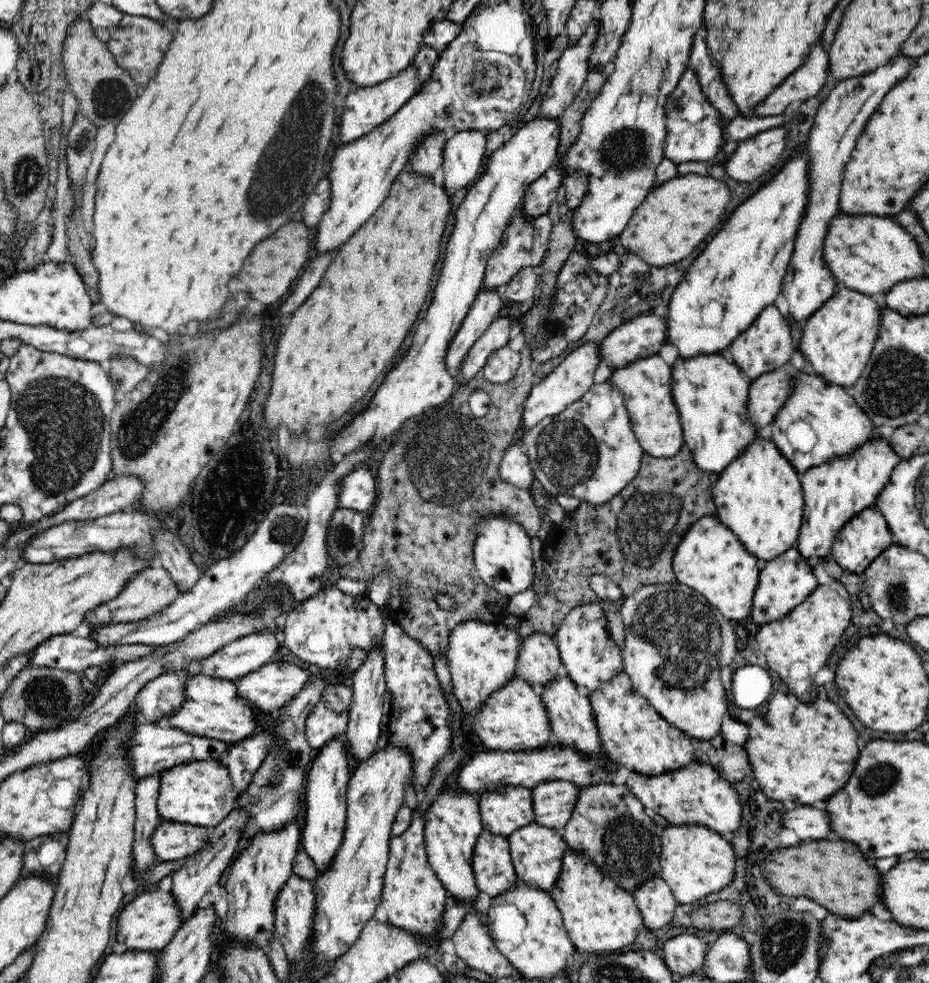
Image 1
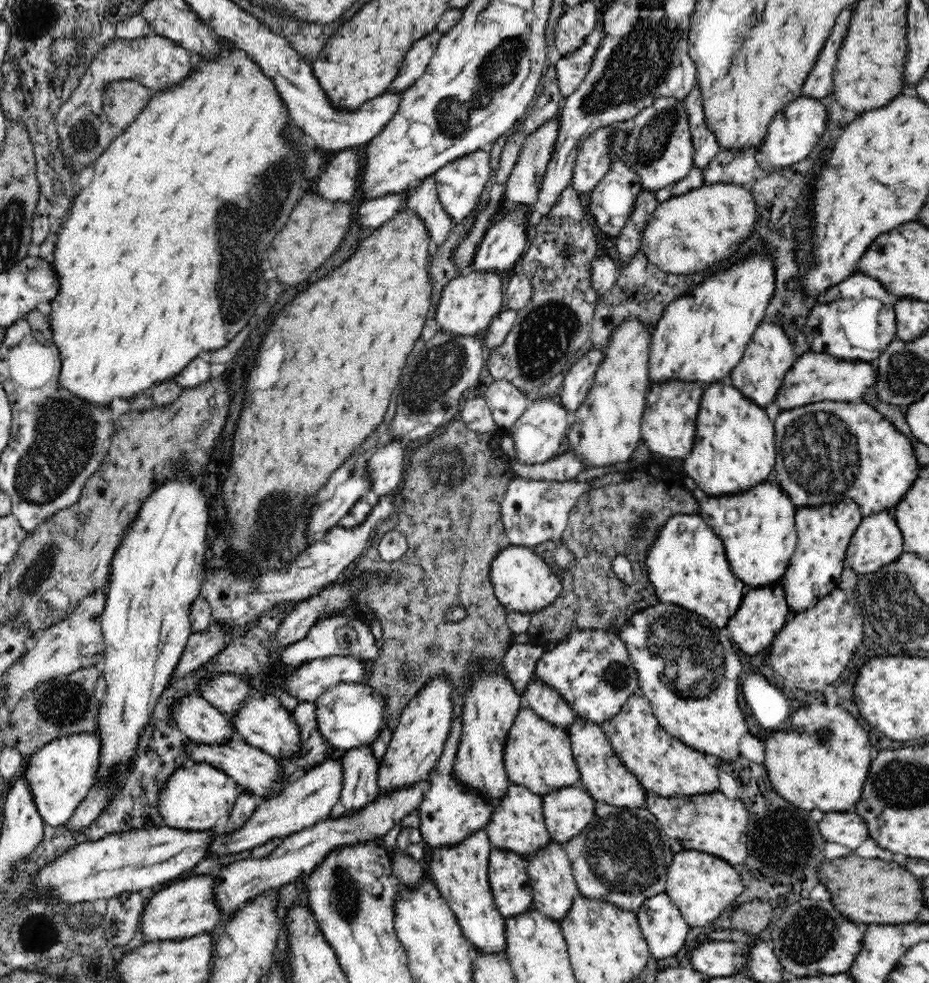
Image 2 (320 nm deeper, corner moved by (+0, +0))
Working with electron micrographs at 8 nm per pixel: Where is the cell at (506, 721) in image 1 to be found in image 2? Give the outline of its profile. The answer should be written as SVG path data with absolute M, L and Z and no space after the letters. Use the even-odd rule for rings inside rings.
M523 705L516 715L505 743L505 770L512 784L522 785L541 796L566 786L580 785L580 772L568 732L542 720L529 707Z

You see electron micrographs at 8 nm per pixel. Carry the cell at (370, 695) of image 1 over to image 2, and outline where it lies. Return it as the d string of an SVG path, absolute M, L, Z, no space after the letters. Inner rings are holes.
M371 745L343 751L340 757L343 765L340 804L346 810L359 811L378 795L378 772Z

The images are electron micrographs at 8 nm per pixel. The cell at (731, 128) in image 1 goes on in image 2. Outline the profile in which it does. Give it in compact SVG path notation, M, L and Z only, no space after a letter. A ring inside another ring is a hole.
M752 146L738 153L721 151L703 170L704 185L717 183L751 185L758 174L756 152Z

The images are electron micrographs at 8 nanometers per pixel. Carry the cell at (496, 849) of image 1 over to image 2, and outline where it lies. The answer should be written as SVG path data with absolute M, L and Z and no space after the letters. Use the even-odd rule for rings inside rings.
M496 848L490 852L490 888L494 904L504 919L522 915L533 908L532 885L526 866L528 859L515 852Z

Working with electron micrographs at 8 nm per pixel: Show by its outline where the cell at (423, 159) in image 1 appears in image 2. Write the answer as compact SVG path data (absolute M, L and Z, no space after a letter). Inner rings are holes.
M435 176L416 182L408 192L406 209L414 211L430 234L432 248L442 246L454 229L452 218L444 211L437 194Z

